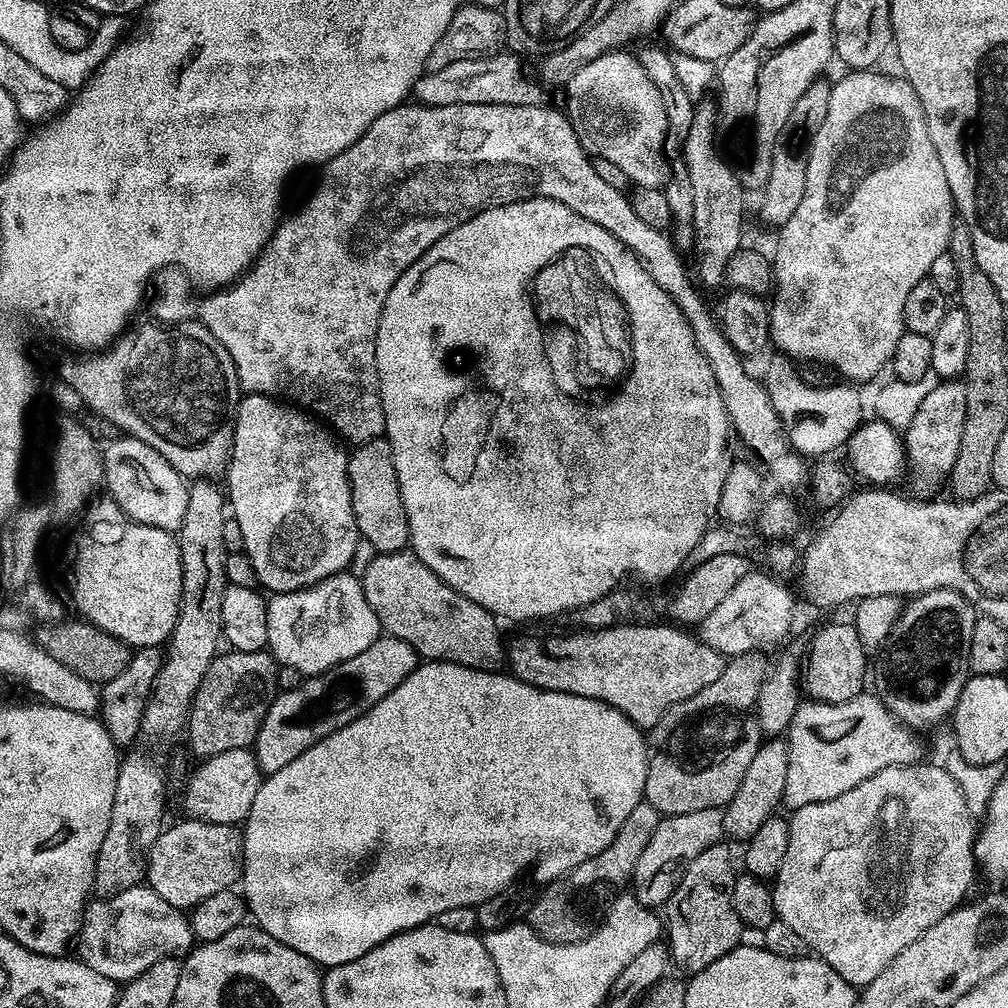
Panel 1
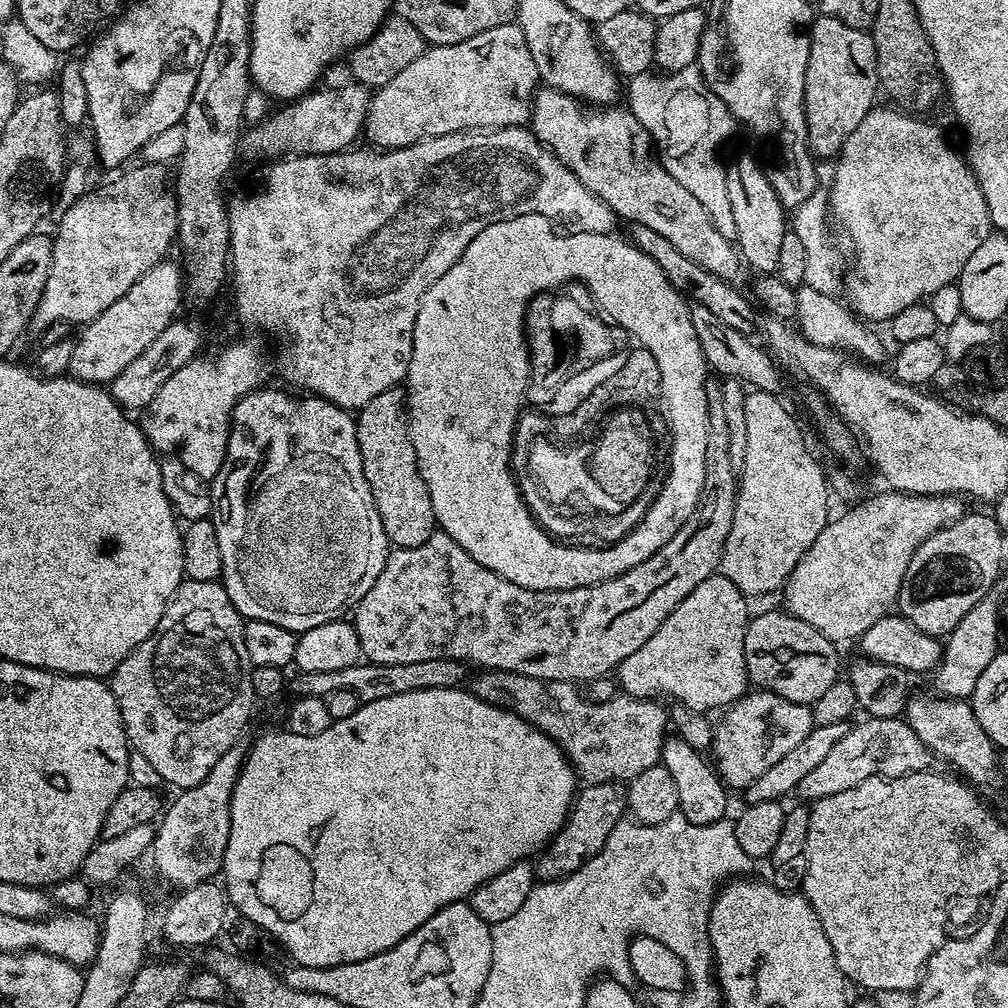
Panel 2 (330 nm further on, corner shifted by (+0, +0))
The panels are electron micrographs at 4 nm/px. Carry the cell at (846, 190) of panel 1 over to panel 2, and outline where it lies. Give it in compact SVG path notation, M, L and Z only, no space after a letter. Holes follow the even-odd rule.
M892 106L880 107L872 107L840 147L834 160L836 173L832 176L828 202L826 198L831 219L833 216L840 223L852 243L852 269L843 273L843 295L848 295L846 300L852 312L868 322L890 322L906 306L927 301L934 290L957 283L970 254L993 231L986 198L982 198L967 159L961 153L959 156L944 141L943 134L924 118Z

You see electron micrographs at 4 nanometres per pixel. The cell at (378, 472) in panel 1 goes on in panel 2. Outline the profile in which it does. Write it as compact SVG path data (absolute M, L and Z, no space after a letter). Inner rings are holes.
M403 387L382 390L355 417L358 434L358 450L362 454L362 466L378 518L382 518L382 530L386 530L389 545L397 548L422 546L430 534L437 531L434 506L430 506L430 494L414 454L414 442L410 442L408 429L408 398Z

